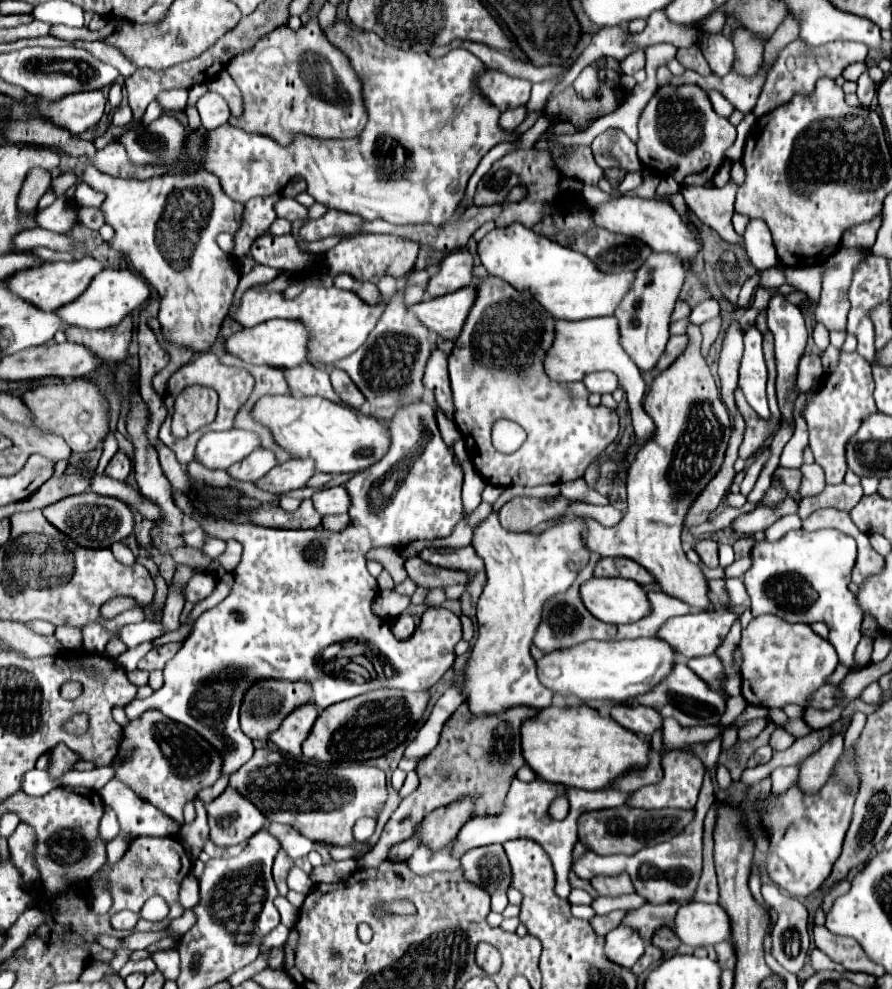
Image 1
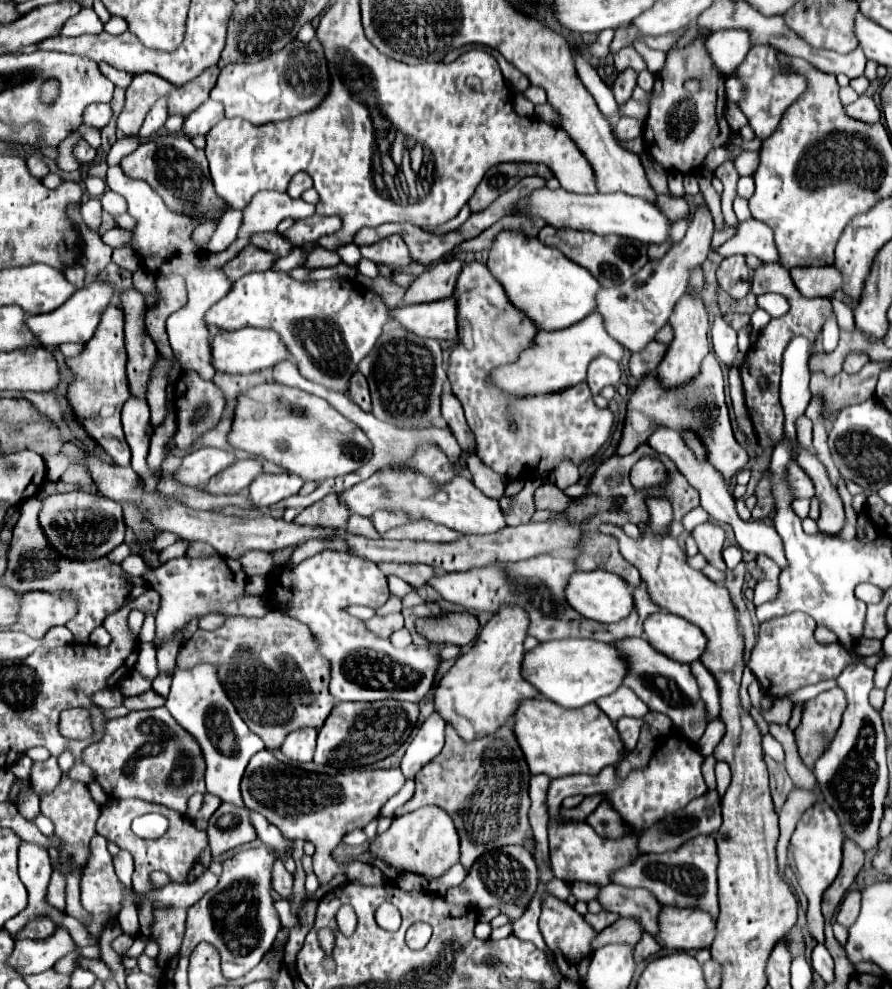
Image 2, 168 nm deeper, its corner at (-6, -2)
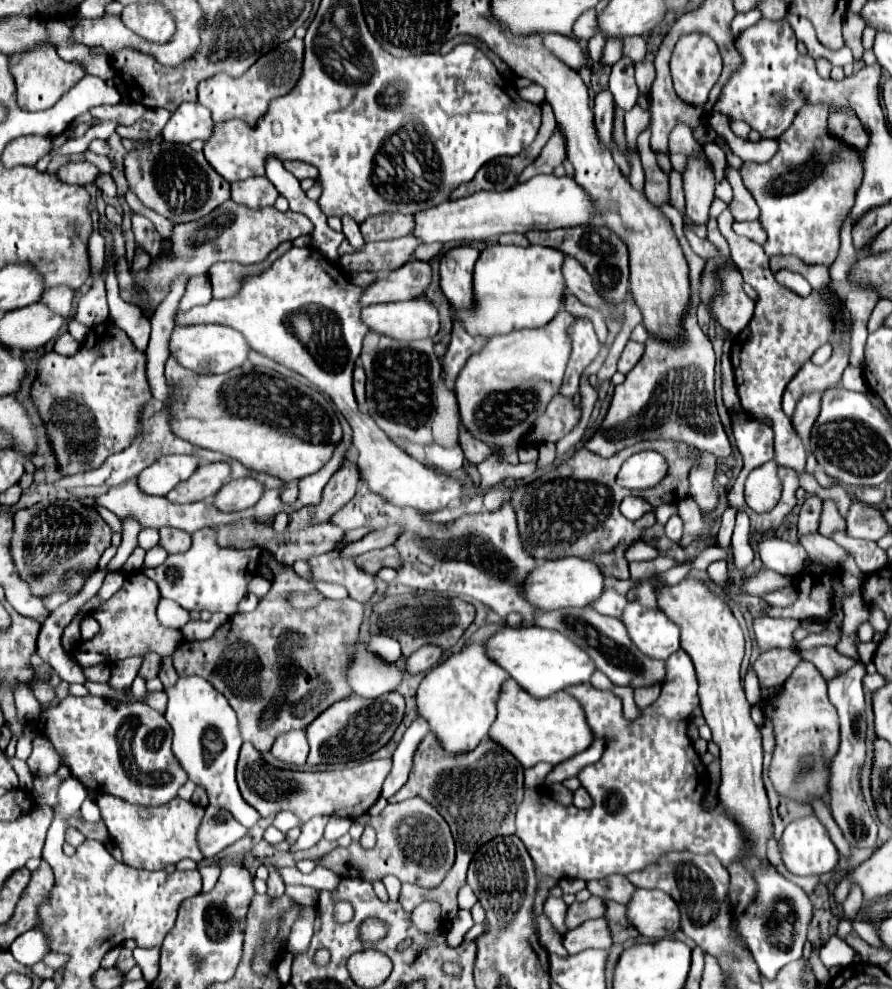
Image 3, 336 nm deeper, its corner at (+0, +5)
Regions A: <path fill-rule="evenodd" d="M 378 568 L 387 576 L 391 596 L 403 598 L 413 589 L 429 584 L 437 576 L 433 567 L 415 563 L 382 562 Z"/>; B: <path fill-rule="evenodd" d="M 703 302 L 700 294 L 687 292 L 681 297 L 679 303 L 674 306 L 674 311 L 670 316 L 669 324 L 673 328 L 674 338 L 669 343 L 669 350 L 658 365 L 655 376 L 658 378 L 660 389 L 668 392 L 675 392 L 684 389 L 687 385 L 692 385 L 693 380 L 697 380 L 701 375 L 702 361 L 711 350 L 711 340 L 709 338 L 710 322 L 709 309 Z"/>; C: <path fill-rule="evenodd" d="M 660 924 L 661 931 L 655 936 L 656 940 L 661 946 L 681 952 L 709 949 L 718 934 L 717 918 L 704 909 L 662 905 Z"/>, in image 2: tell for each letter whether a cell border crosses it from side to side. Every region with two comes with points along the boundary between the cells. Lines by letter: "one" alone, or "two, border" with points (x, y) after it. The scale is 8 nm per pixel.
A: two, border (387, 576), (390, 574), (399, 576), (414, 588)
B: one
C: one

